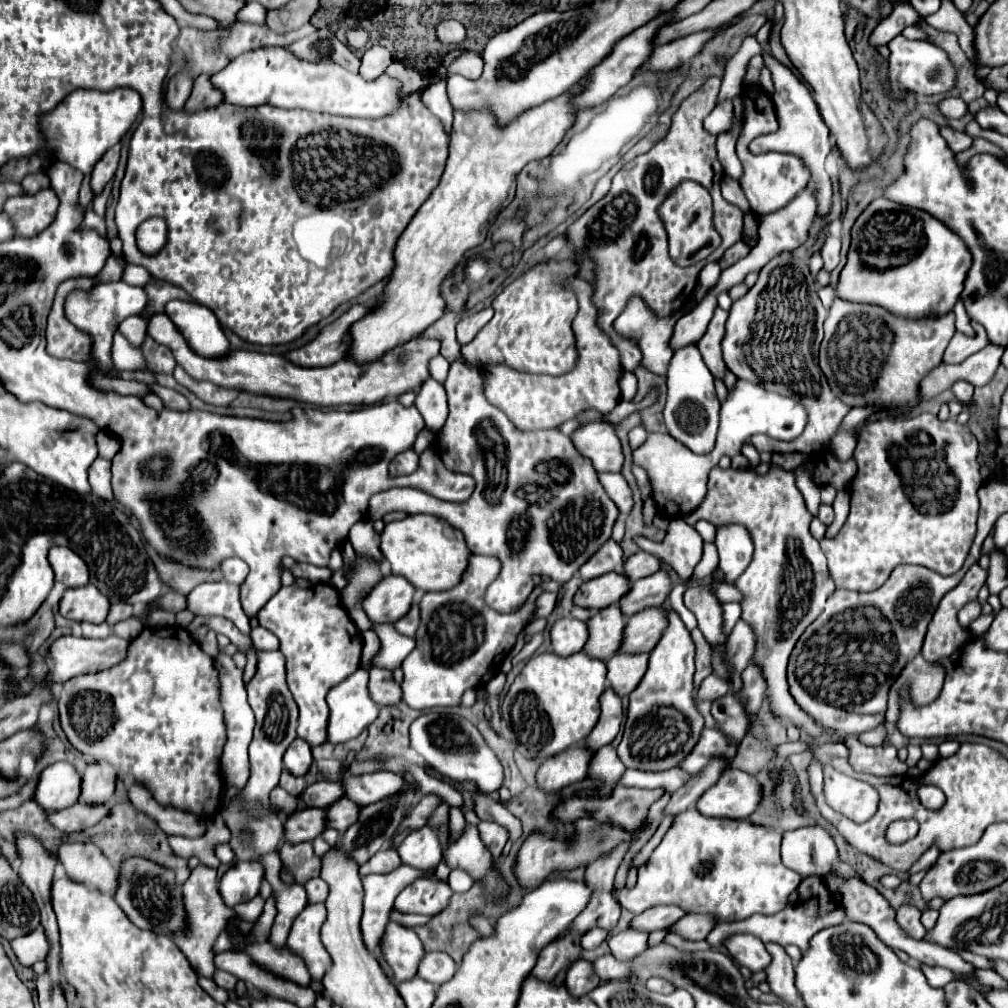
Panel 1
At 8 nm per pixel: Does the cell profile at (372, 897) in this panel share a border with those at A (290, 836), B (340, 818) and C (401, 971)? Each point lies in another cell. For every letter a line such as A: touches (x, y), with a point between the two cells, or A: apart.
A: apart
B: apart
C: touches (382, 935)

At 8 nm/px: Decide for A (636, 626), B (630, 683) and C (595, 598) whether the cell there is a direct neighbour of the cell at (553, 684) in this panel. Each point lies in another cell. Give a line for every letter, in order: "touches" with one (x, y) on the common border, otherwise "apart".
A: apart
B: touches (606, 673)
C: apart

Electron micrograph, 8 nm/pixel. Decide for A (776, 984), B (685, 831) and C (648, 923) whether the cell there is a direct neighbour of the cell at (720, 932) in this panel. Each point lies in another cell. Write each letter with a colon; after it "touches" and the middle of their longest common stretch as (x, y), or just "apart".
A: touches (776, 942)
B: touches (752, 916)
C: apart

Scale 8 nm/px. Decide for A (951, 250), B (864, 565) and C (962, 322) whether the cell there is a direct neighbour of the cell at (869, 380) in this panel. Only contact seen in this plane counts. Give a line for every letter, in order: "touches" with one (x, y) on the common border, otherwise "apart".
A: touches (889, 311)
B: touches (896, 418)
C: touches (954, 321)

